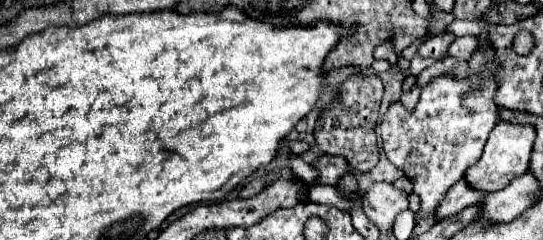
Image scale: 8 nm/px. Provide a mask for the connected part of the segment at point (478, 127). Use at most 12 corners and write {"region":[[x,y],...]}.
{"region":[[487,29],[455,73],[381,121],[417,221],[479,161],[499,117]]}

